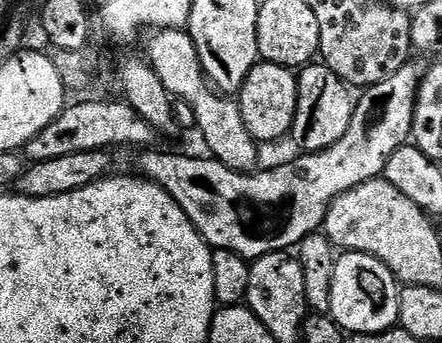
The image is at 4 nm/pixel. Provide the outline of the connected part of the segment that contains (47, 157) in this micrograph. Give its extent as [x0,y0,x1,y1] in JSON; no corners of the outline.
[22,101,157,164]

